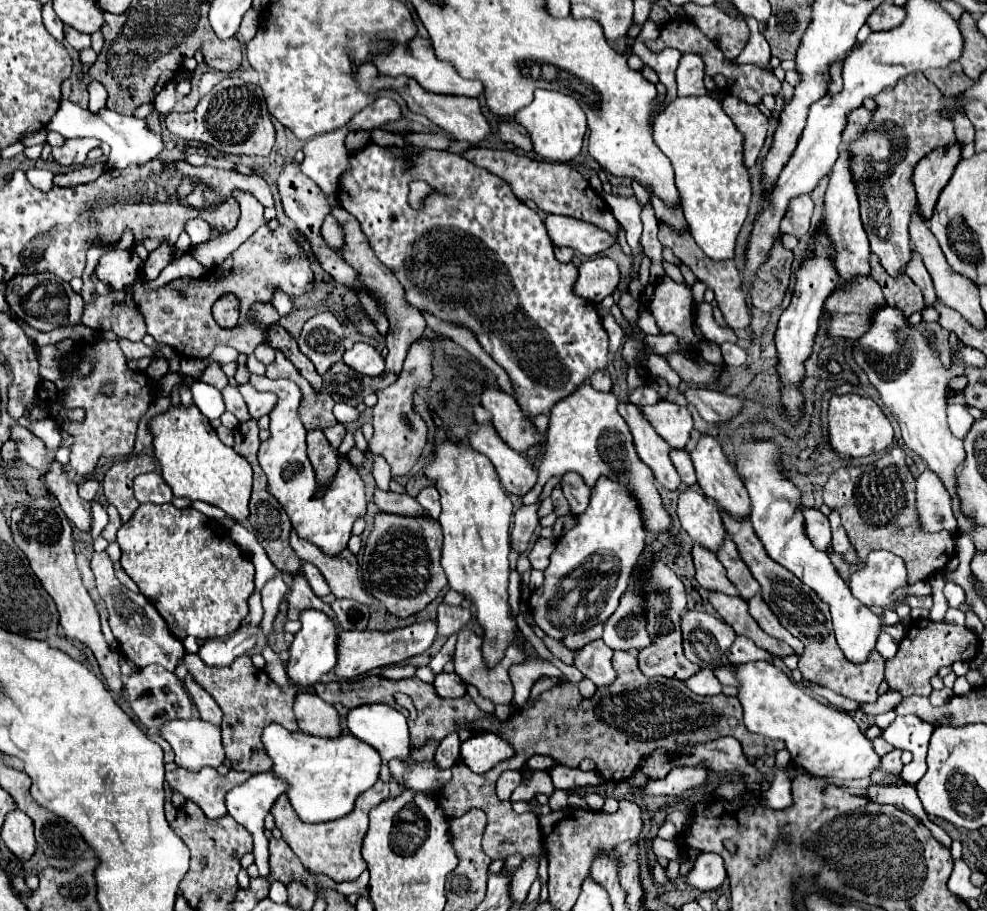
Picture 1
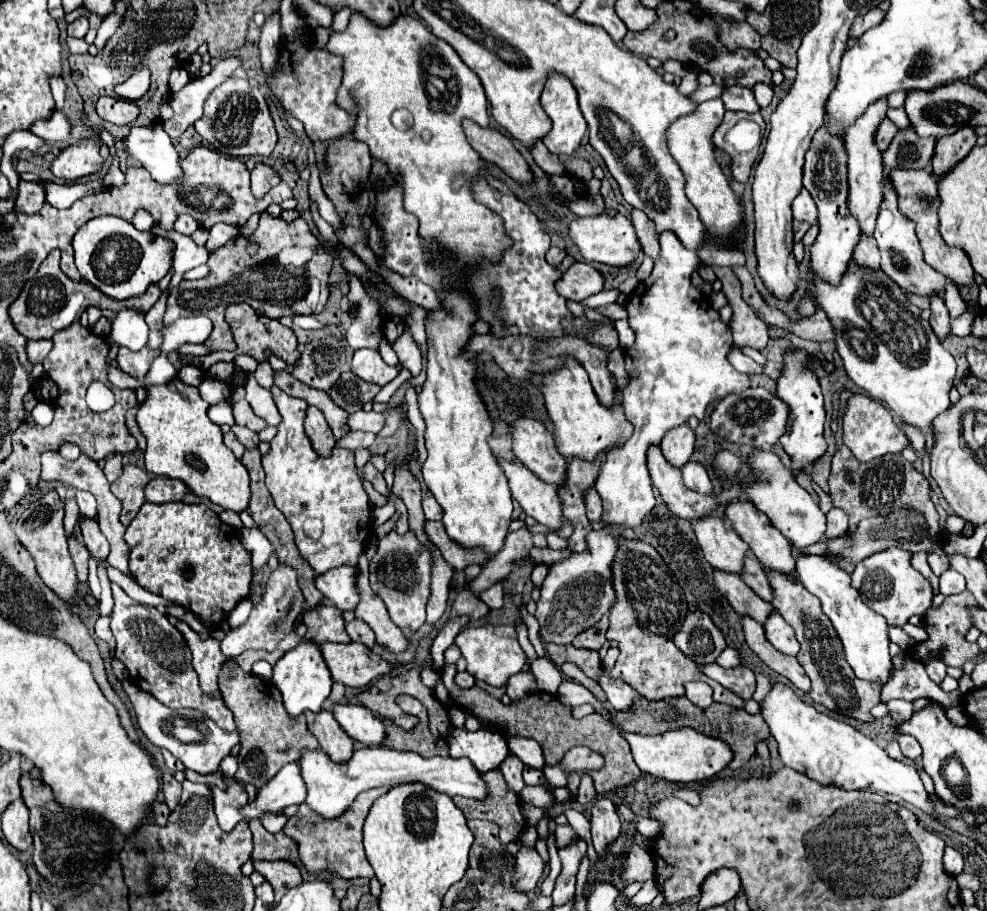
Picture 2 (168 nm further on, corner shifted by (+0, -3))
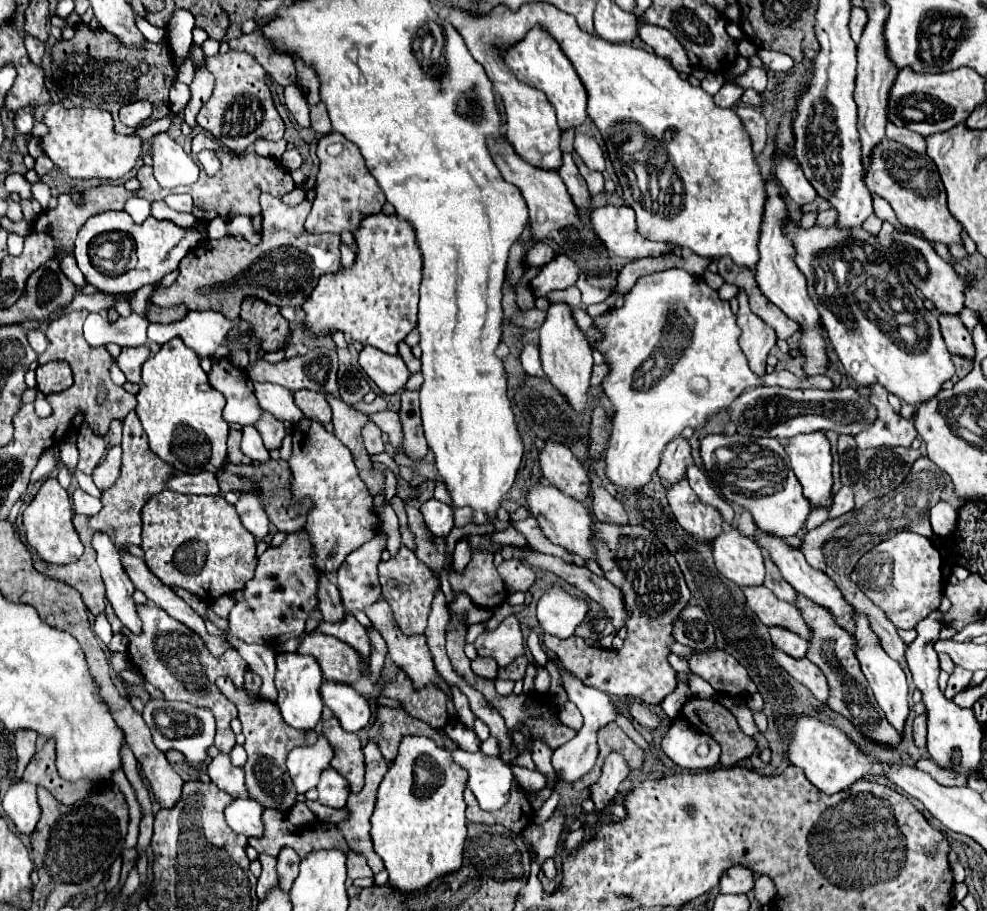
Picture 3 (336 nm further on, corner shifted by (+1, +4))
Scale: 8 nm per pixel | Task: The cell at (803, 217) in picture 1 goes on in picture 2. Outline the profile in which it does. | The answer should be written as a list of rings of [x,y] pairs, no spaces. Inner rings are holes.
[[[805,188],[793,200],[793,218],[795,220],[801,220],[801,222],[809,222],[809,224],[815,224],[817,222],[815,202],[813,202],[811,194]]]

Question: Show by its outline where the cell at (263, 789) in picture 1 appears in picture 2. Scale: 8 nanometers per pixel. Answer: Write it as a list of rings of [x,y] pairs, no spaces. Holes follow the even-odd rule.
[[[291,762],[257,792],[257,798],[243,808],[243,816],[247,820],[255,820],[261,812],[283,812],[291,804],[303,804],[305,796],[307,786],[303,782],[299,762]]]

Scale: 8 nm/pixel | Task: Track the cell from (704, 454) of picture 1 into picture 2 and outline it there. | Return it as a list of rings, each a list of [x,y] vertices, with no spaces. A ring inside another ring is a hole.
[[[733,502],[727,506],[727,520],[731,522],[731,528],[749,544],[751,552],[765,564],[765,568],[781,572],[785,576],[789,576],[791,580],[799,582],[799,574],[795,570],[795,560],[793,560],[793,548],[789,544],[789,540],[785,540],[785,536],[781,536],[781,532],[777,528],[773,528],[767,520],[767,516],[763,512],[757,512],[757,508],[753,508],[753,504],[745,502]]]

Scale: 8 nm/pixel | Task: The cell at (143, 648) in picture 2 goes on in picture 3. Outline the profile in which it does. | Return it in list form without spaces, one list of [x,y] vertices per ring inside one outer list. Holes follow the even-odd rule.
[[[148,601],[146,605],[138,605],[136,613],[142,621],[142,633],[134,635],[126,627],[122,627],[122,631],[120,631],[128,639],[128,659],[130,659],[130,663],[136,667],[136,671],[140,675],[144,675],[144,679],[148,683],[152,683],[156,689],[160,689],[166,699],[188,701],[192,705],[212,709],[212,713],[216,717],[216,741],[214,741],[214,745],[222,753],[228,753],[232,749],[232,745],[236,745],[236,735],[230,729],[230,721],[234,717],[238,717],[238,711],[236,711],[236,705],[230,703],[218,691],[214,681],[220,675],[226,675],[234,681],[234,685],[242,687],[242,683],[244,683],[242,675],[244,675],[244,669],[246,669],[246,661],[238,655],[236,649],[230,649],[230,651],[224,653],[224,657],[214,659],[208,653],[208,649],[202,645],[202,641],[196,633],[192,633],[180,621],[168,617],[168,613],[164,613],[164,609],[152,605],[152,601]]]

